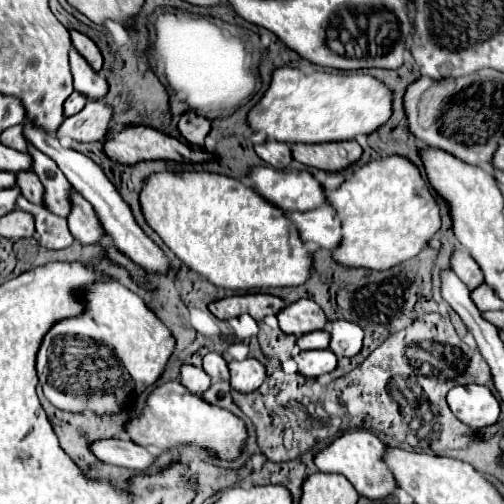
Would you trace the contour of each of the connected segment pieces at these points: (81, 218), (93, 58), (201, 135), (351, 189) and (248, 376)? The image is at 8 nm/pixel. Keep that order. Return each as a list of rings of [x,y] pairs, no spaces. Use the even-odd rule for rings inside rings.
[[[78,193],[72,195],[72,213],[68,215],[68,227],[80,245],[96,245],[106,237],[106,231],[102,229],[94,207]]]
[[[70,29],[70,37],[72,37],[74,49],[90,63],[90,67],[92,67],[94,71],[100,71],[100,67],[102,67],[102,53],[100,53],[100,49],[96,47],[96,43],[94,43],[90,37],[86,37],[84,33],[74,31],[74,29]]]
[[[188,111],[180,117],[178,121],[178,129],[182,133],[182,137],[188,141],[188,143],[194,143],[198,147],[204,147],[204,139],[210,135],[212,131],[212,121],[206,119],[206,117],[200,117],[198,113],[194,111]]]
[[[390,155],[360,167],[336,191],[328,193],[328,203],[338,211],[344,229],[344,239],[334,251],[334,259],[348,267],[384,271],[400,265],[416,257],[442,227],[436,197],[428,193],[428,183],[420,169],[402,155]]]
[[[248,357],[244,361],[232,361],[228,367],[232,375],[230,385],[238,391],[254,391],[266,379],[266,367],[254,357]]]

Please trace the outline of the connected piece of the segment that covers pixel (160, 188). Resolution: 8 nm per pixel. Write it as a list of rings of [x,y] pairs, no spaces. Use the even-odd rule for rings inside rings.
[[[208,171],[156,173],[140,193],[148,225],[192,271],[232,291],[298,287],[310,281],[312,253],[296,225],[254,187]]]

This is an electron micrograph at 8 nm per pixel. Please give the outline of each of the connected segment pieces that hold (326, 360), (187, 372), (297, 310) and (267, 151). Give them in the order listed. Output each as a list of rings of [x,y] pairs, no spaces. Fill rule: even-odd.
[[[330,349],[326,351],[300,351],[294,357],[300,375],[306,377],[318,377],[322,373],[330,373],[336,369],[336,357],[334,353],[330,353]]]
[[[192,365],[182,367],[180,383],[194,395],[202,395],[204,391],[210,389],[210,377],[206,375],[206,371],[198,369],[198,367],[192,367]]]
[[[298,299],[278,313],[278,325],[288,335],[304,335],[324,329],[326,315],[322,309],[318,309],[318,305],[314,305],[314,301]]]
[[[266,141],[260,145],[254,145],[254,151],[262,161],[266,161],[274,169],[286,169],[292,163],[292,151],[288,143]]]

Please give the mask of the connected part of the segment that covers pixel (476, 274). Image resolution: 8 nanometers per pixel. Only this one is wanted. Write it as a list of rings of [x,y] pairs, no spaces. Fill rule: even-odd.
[[[456,249],[454,251],[454,255],[452,255],[452,271],[468,285],[468,289],[474,289],[474,287],[484,283],[482,269],[470,257],[470,253],[466,253],[464,249]]]

